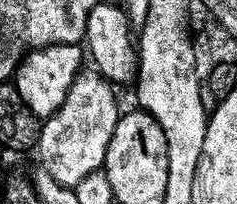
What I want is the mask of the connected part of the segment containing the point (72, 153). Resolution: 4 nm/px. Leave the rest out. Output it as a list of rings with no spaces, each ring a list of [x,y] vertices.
[[[80,71],[70,86],[65,103],[42,123],[35,150],[39,152],[42,169],[63,186],[74,188],[85,176],[103,165],[109,140],[121,113],[120,107],[117,108],[116,102],[111,100],[107,90],[110,86],[110,82],[98,71]]]

